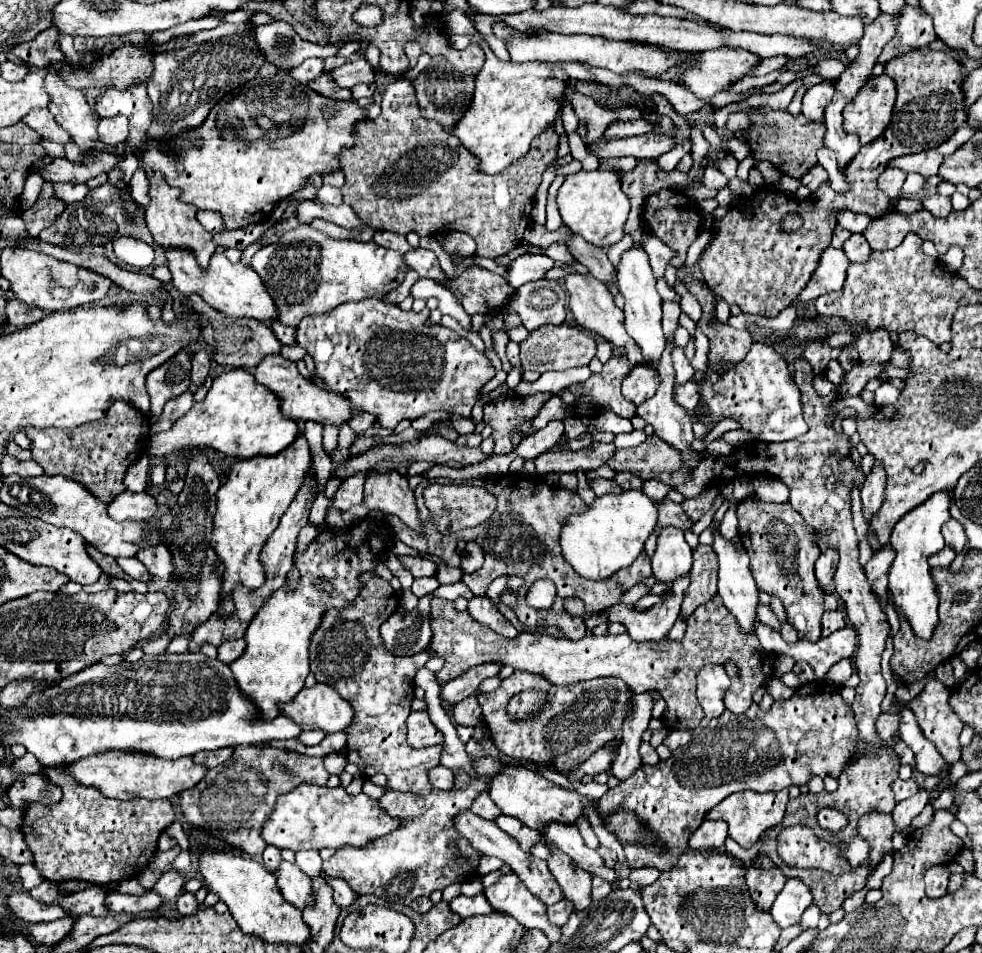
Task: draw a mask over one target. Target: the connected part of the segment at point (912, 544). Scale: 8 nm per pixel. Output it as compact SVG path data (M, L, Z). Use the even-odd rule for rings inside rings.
M944 490L944 494L934 494L932 498L928 498L928 502L920 504L918 510L910 510L904 518L900 518L890 536L890 548L896 552L896 558L888 570L888 592L892 594L894 608L908 620L912 632L924 640L932 638L938 624L938 590L930 574L932 568L928 564L928 556L944 548L940 528L950 518L950 504L950 490Z

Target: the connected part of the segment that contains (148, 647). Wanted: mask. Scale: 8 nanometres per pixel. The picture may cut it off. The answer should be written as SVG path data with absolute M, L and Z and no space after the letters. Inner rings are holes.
M160 634L156 640L144 642L144 644L142 644L142 652L144 652L144 654L150 654L150 656L158 656L158 654L164 654L164 650L166 650L168 644L170 644L168 636L166 636L166 634Z

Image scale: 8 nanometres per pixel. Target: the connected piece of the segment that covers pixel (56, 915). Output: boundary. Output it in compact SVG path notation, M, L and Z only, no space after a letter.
M28 892L12 894L8 898L8 906L10 906L10 910L14 912L16 918L20 918L24 922L32 922L32 924L38 924L38 922L54 922L54 920L60 920L60 918L64 918L68 914L58 904L58 900L52 902L52 904L44 904L44 902L34 900Z

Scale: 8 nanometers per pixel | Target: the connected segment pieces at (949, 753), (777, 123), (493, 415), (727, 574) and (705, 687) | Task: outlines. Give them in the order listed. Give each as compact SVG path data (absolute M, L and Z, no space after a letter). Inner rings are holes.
M930 678L928 684L926 684L926 688L924 688L914 700L906 702L908 708L914 712L916 722L918 722L918 726L920 726L922 734L938 748L938 752L944 756L944 760L946 760L948 764L958 762L958 736L960 736L960 732L962 732L962 728L964 728L964 722L956 716L956 712L954 712L954 710L950 708L950 704L948 704L952 692L954 692L954 690L950 690L950 688L948 688L944 682L940 682L938 678Z
M766 106L754 108L754 116L750 116L750 128L744 134L754 162L768 160L774 164L776 170L782 174L788 174L792 178L802 178L810 168L814 168L816 162L816 152L822 148L824 140L824 122L812 122L808 118L792 116L788 110L772 110Z
M540 392L534 396L512 396L506 400L496 400L484 406L484 422L492 426L492 438L496 442L494 454L510 454L510 430L520 428L526 436L532 434L530 420L538 414L538 410L550 400L552 394Z
M714 528L714 542L712 548L718 556L720 562L720 572L718 572L718 594L724 602L724 606L738 618L738 624L742 632L754 634L754 618L756 618L756 604L758 604L758 588L752 578L750 566L748 566L748 554L742 544L734 544L732 540L722 538L720 528Z
M704 666L696 676L696 696L705 713L705 718L694 730L698 733L704 729L713 718L718 718L724 712L724 694L730 686L730 678L722 666Z

